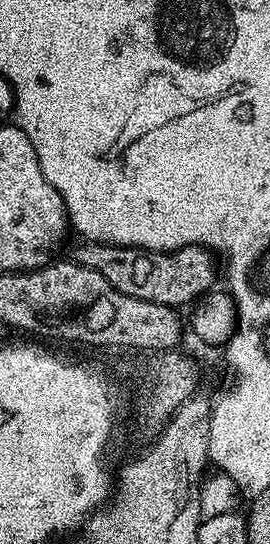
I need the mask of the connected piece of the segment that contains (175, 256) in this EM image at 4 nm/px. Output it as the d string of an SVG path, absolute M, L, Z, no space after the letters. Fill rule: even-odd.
M101 241L78 244L82 245L76 246L72 253L72 259L78 265L104 275L104 279L124 295L148 299L148 303L164 303L173 309L197 302L215 288L214 280L220 277L220 269L218 273L214 266L215 254L199 245L172 249L169 253L151 253Z

